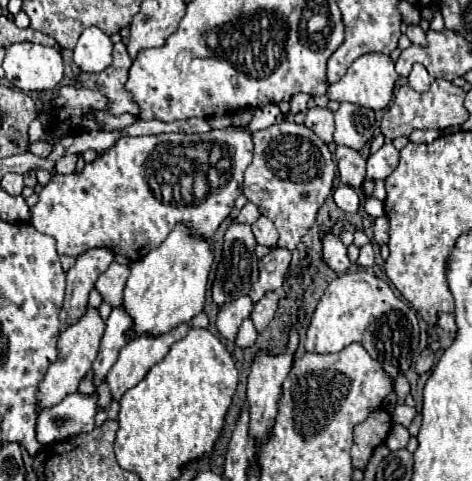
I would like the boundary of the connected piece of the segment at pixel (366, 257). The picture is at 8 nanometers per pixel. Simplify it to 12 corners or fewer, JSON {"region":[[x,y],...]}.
{"region":[[371,243],[361,247],[357,265],[371,267],[375,253]]}

